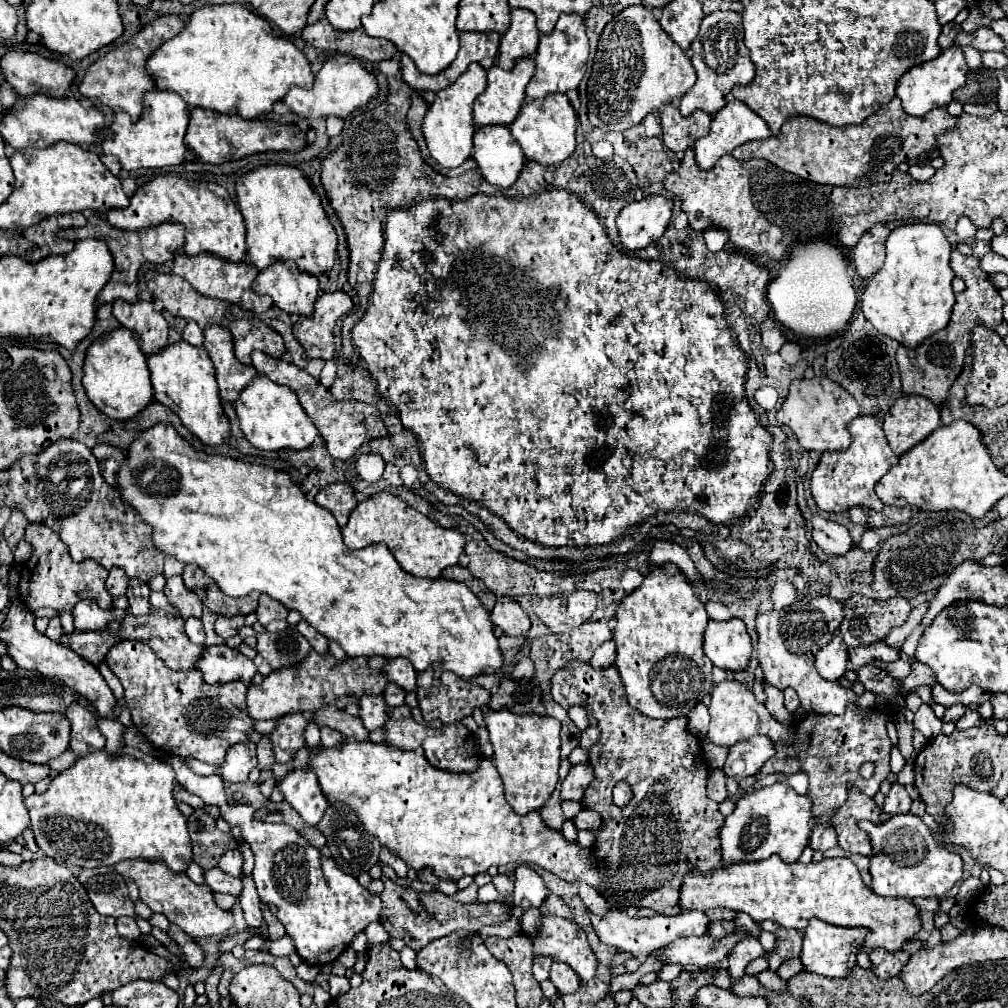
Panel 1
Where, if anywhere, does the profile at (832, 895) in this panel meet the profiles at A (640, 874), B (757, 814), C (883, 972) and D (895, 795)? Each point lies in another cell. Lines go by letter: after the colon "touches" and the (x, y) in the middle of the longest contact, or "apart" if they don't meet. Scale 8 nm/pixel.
A: touches (684, 879)
B: touches (761, 860)
C: touches (885, 950)
D: apart

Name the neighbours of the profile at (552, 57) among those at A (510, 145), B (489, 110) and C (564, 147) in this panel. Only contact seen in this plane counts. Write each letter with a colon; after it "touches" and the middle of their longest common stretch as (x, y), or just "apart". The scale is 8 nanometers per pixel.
A: apart
B: touches (531, 78)
C: touches (546, 95)

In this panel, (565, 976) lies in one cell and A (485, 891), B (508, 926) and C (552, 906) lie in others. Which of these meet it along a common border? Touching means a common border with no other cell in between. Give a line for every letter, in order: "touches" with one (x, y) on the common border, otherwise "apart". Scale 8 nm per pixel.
A: apart
B: apart
C: apart

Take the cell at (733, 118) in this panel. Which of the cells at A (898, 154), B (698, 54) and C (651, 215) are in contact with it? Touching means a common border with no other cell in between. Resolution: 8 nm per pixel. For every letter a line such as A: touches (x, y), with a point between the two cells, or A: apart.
A: touches (751, 141)
B: touches (721, 108)
C: apart

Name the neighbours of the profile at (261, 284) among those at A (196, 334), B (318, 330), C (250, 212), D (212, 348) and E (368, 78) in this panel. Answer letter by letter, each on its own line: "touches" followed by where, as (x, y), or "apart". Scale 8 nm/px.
A: apart
B: touches (313, 308)
C: touches (295, 265)
D: apart
E: apart

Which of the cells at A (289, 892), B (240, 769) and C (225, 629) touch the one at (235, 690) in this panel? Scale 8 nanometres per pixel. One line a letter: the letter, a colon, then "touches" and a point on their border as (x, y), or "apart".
A: touches (175, 755)
B: touches (229, 747)
C: apart

